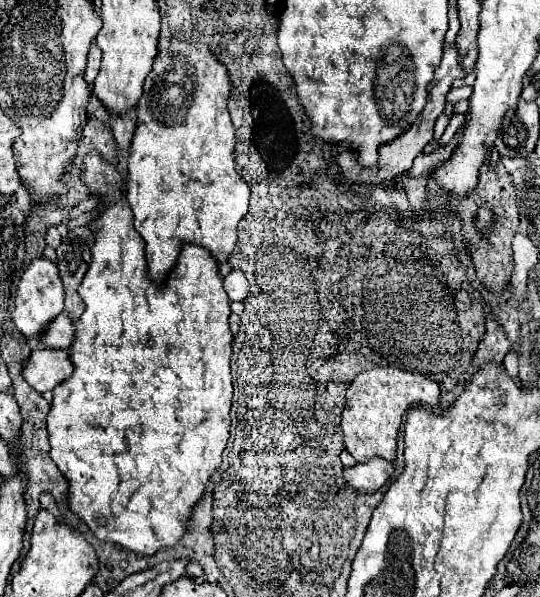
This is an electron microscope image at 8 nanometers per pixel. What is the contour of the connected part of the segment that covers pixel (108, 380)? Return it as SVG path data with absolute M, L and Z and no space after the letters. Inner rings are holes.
M97 150L89 152L83 160L83 174L81 182L89 188L91 196L99 200L97 212L99 216L89 222L89 228L95 234L95 244L91 246L93 260L89 264L89 270L79 286L79 296L85 302L85 312L75 322L75 338L73 346L69 346L71 362L73 362L73 374L61 382L53 390L53 402L47 416L47 430L49 430L49 442L51 442L51 460L57 464L57 468L63 472L63 476L69 482L69 506L71 510L85 520L85 524L91 528L91 532L103 540L103 542L115 542L123 548L129 548L137 554L155 554L163 546L173 546L181 540L185 534L185 520L189 518L193 504L203 496L205 484L209 476L221 466L221 454L225 450L227 438L229 438L229 410L231 410L231 350L233 350L233 334L229 330L229 296L223 290L223 278L219 274L219 264L211 256L209 250L195 244L185 244L179 252L179 258L169 270L169 276L163 284L157 284L147 274L147 258L145 258L145 240L137 230L133 228L133 212L127 204L125 190L121 188L121 174L113 164L109 164Z

